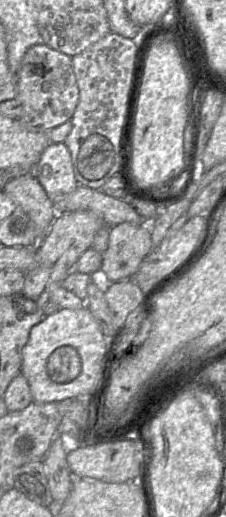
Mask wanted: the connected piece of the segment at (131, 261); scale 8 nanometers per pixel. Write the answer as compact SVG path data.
M125 222L110 226L108 247L103 254L102 267L99 273L90 274L92 280L105 293L108 284L120 280L130 280L152 249L151 232L148 225L134 225Z

